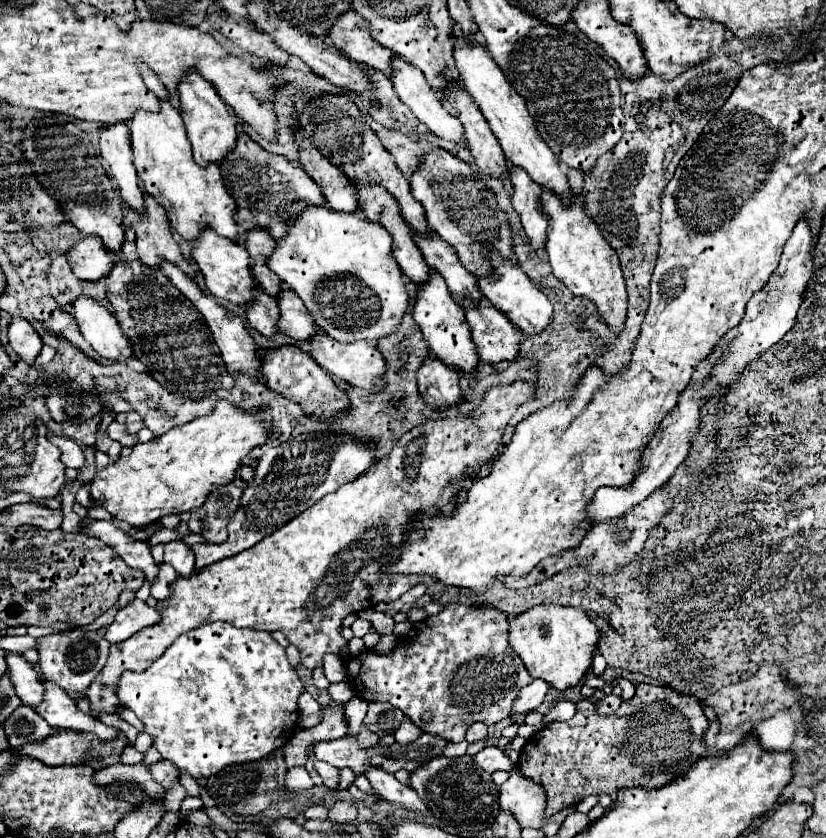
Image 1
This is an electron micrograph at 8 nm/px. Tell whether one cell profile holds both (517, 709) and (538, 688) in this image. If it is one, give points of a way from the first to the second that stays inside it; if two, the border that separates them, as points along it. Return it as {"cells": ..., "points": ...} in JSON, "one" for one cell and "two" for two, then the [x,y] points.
{"cells":"one","points":[[526,697]]}

